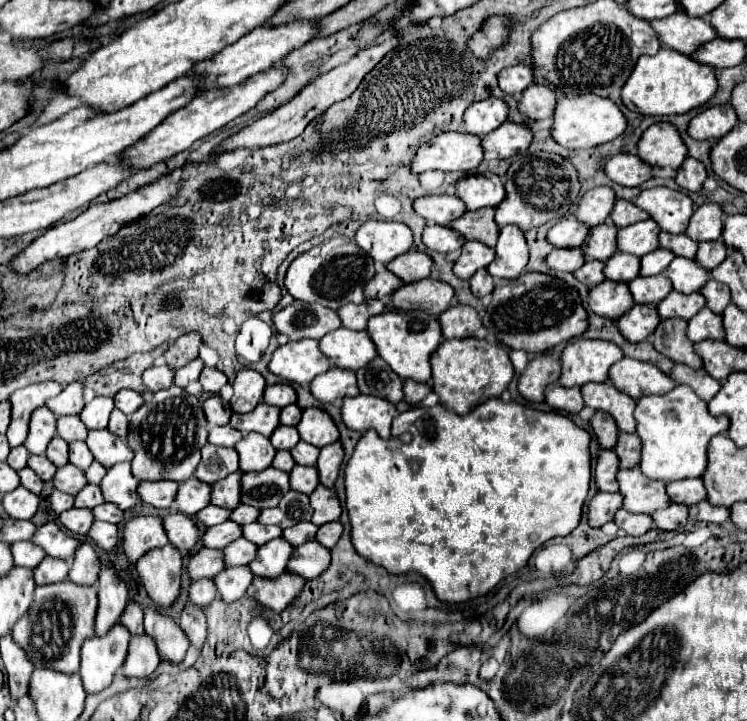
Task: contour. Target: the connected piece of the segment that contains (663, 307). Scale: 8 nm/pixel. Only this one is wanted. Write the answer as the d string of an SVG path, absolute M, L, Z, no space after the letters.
M673 290L659 306L659 316L661 318L685 318L691 320L699 308L705 306L705 298L701 292L693 292L693 294L683 294Z

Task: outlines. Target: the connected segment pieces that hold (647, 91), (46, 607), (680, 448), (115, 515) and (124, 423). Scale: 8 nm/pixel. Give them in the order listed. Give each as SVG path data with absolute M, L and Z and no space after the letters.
M663 46L655 56L641 56L623 86L621 98L629 110L649 114L649 116L665 116L665 114L685 114L693 108L709 102L717 92L717 76L713 66L705 66L691 56L679 54L667 46Z
M69 580L37 586L31 610L13 626L11 636L27 652L35 668L51 668L65 674L79 672L81 646L87 638L95 636L97 606L99 598L95 586L79 586Z
M679 384L669 394L643 396L635 408L637 434L643 440L639 468L645 476L665 482L701 476L707 468L707 448L713 436L727 432L731 422L727 416L711 416L707 402L689 386Z
M105 502L101 506L95 506L93 514L95 514L95 520L105 520L105 522L119 524L119 522L123 522L125 512L119 506L115 506L113 502Z
M113 410L107 428L109 428L113 434L119 434L119 436L125 440L127 434L129 434L129 420L127 420L127 416L125 416L121 410Z

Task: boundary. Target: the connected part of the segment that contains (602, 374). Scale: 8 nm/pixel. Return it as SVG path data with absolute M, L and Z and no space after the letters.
M573 340L561 354L561 386L583 386L587 382L607 382L609 368L623 360L623 350L611 340Z

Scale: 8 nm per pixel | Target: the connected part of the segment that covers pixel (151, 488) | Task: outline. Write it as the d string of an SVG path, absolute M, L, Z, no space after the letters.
M157 480L157 482L141 482L139 496L143 502L155 508L171 508L175 504L179 484L171 480Z

